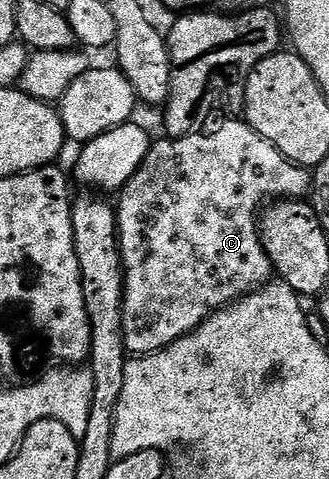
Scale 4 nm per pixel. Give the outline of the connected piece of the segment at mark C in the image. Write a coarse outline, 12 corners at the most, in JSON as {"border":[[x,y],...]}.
{"border":[[247,121],[153,141],[115,207],[124,346],[274,271],[258,215],[312,174]]}

